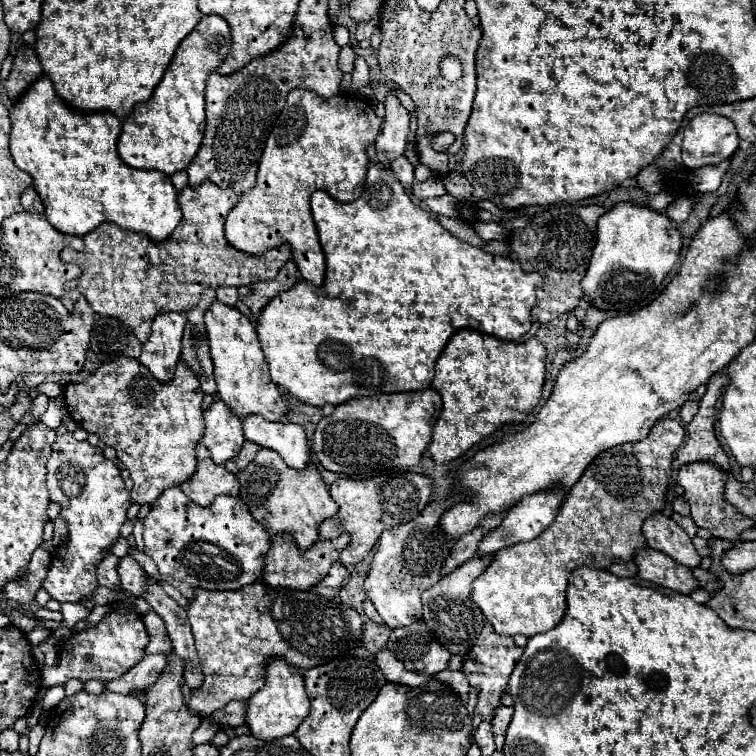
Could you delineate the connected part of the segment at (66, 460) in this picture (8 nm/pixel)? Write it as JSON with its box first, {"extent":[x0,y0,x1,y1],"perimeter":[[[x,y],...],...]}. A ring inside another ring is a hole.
{"extent":[42,433,132,609],"perimeter":[[[64,433],[60,435],[54,445],[52,445],[52,453],[48,457],[46,463],[46,483],[48,483],[48,491],[50,491],[50,499],[62,505],[60,517],[64,517],[70,525],[70,539],[64,547],[64,543],[52,553],[52,567],[48,571],[48,577],[42,581],[42,587],[52,595],[52,599],[56,601],[82,601],[86,599],[86,607],[92,609],[94,601],[92,601],[92,591],[98,587],[96,581],[96,565],[102,557],[104,551],[108,551],[108,547],[120,537],[120,527],[126,521],[126,511],[132,505],[130,501],[130,493],[124,489],[124,481],[120,477],[120,469],[116,467],[114,461],[106,459],[102,455],[102,451],[98,447],[92,447],[88,441],[76,441],[72,433]]]}

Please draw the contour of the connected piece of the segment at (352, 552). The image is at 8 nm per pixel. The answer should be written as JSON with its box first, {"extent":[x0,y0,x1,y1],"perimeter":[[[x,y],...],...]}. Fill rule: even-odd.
{"extent":[318,471,432,569],"perimeter":[[[410,471],[374,479],[336,479],[330,485],[330,495],[340,505],[340,509],[334,517],[326,519],[320,525],[318,535],[320,539],[336,539],[340,533],[350,533],[352,541],[348,543],[348,547],[344,547],[338,559],[344,567],[350,569],[372,551],[374,543],[378,541],[384,529],[414,519],[428,505],[430,493],[432,493],[430,479]]]}

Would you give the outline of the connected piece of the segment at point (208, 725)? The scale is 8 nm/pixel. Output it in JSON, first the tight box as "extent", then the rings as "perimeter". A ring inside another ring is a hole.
{"extent":[192,719,218,745],"perimeter":[[[206,719],[206,721],[202,721],[200,723],[200,727],[194,731],[194,735],[192,735],[192,741],[194,741],[194,745],[202,745],[202,743],[210,743],[212,741],[212,737],[216,735],[216,731],[218,731],[218,725],[212,721],[212,719]]]}

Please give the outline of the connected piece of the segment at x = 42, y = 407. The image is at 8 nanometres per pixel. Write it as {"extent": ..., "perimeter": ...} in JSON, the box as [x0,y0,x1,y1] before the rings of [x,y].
{"extent":[30,393,48,421],"perimeter":[[[40,393],[40,395],[34,399],[32,409],[30,409],[30,413],[32,413],[34,421],[38,421],[38,419],[40,419],[40,415],[46,411],[46,405],[48,405],[48,397],[46,397],[44,393]]]}

